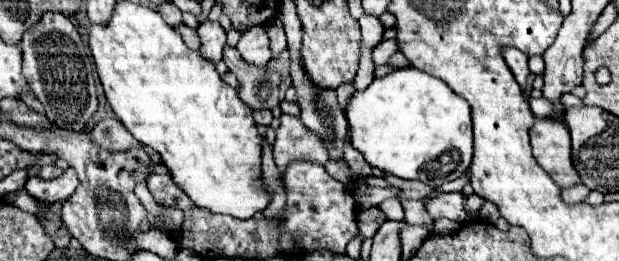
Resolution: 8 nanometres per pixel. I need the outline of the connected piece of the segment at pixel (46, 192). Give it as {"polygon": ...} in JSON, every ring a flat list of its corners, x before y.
{"polygon":[[66,169,62,177,44,181,40,177,30,177,26,183,26,191,30,197,34,197,40,203,56,203,56,201,66,201,78,187,78,177,74,169]]}

